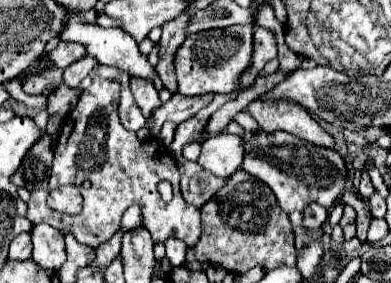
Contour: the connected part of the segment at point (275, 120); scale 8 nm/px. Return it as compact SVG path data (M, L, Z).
M253 100L247 106L247 110L259 122L259 128L267 134L273 134L277 130L287 130L297 138L311 142L315 146L325 146L325 148L335 146L335 138L329 132L325 132L319 126L319 122L313 120L309 112L299 104Z

